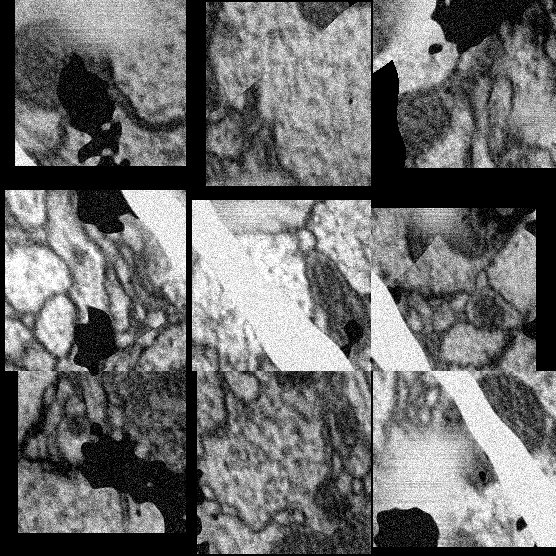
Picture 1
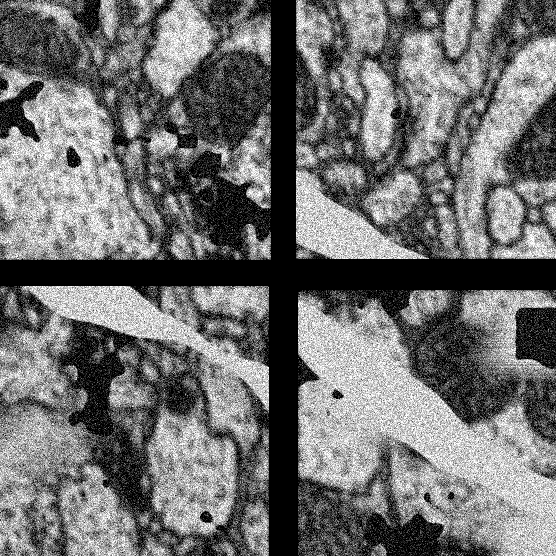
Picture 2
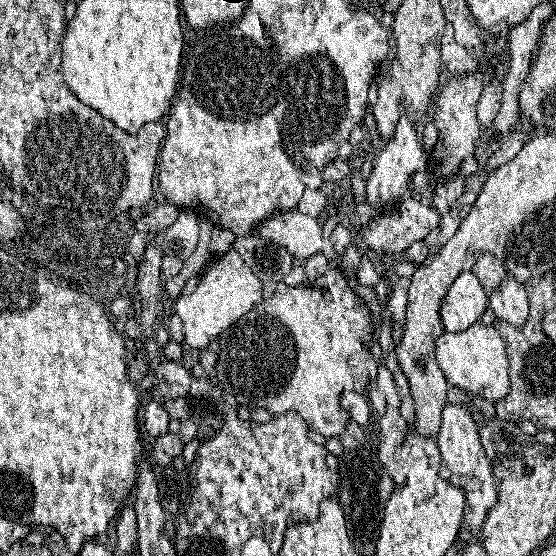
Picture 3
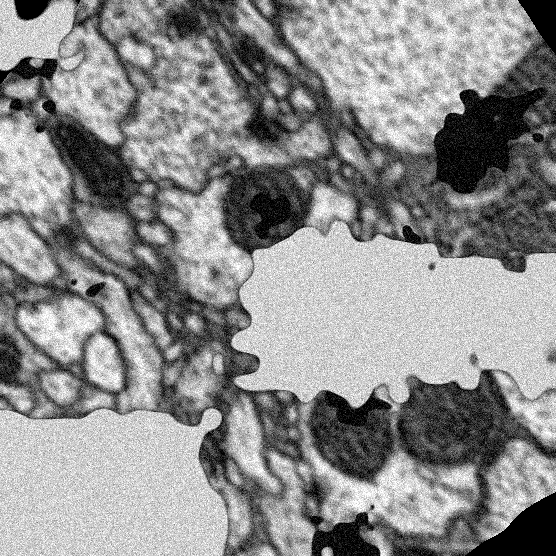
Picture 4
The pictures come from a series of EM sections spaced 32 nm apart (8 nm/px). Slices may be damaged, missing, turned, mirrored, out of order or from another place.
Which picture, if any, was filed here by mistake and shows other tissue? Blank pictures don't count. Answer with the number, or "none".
none

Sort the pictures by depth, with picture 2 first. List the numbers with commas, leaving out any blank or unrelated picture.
2, 4, 1, 3

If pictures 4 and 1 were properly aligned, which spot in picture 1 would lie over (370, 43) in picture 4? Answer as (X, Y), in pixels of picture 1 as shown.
(317, 63)

